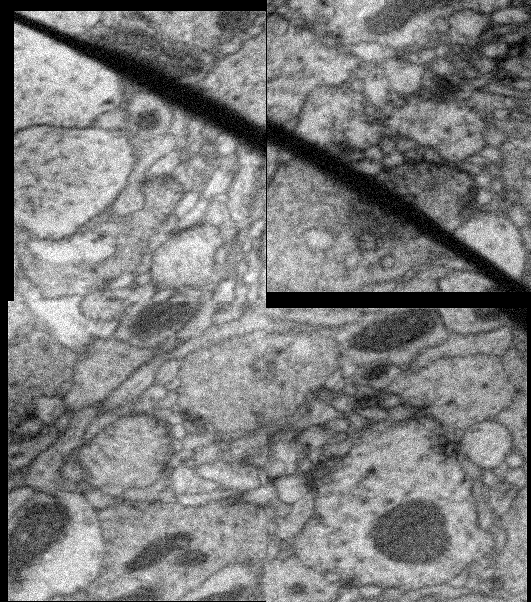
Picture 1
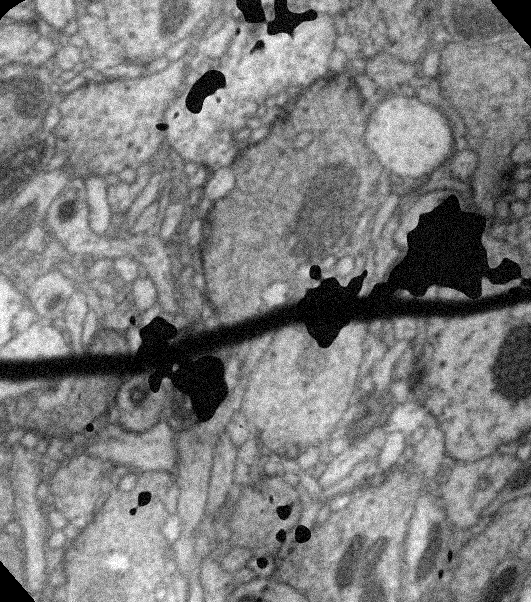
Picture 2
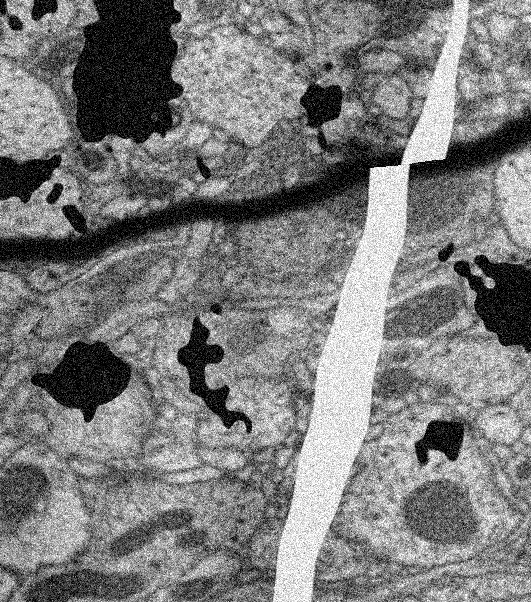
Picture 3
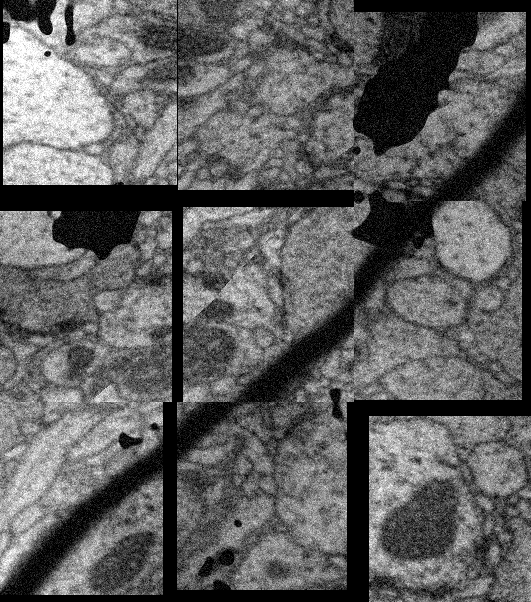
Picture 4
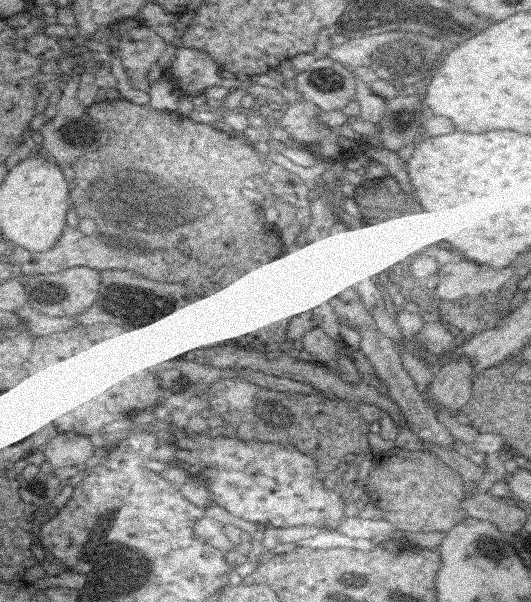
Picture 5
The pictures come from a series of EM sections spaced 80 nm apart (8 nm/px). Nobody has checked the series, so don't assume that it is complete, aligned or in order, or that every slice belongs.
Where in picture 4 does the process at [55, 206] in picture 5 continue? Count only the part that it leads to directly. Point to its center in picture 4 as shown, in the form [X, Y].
[471, 241]

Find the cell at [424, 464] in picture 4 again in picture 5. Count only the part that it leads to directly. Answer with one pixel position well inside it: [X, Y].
[171, 571]

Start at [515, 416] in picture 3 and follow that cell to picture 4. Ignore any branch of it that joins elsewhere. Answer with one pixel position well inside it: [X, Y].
[498, 471]

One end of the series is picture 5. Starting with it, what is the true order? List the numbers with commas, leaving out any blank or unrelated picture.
5, 3, 1, 2, 4

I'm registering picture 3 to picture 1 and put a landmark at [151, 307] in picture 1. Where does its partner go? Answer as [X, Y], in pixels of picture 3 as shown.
[123, 273]

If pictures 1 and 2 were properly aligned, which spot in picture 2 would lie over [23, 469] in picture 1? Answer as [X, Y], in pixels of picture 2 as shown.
[193, 592]

